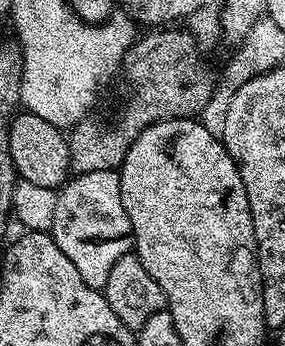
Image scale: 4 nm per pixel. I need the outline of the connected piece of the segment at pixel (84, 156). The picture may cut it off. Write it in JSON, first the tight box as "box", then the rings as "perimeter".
{"box":[67,27,214,174],"perimeter":[[[180,27],[153,28],[137,45],[127,46],[122,74],[128,80],[128,102],[120,113],[120,121],[103,125],[100,121],[85,119],[71,128],[67,139],[73,174],[119,170],[126,151],[146,127],[159,121],[173,121],[179,117],[196,119],[201,116],[214,90],[212,69],[196,50],[197,42],[193,34],[187,28],[176,28]]]}

